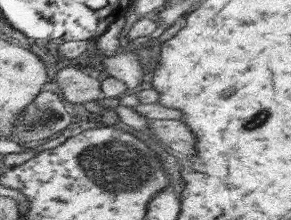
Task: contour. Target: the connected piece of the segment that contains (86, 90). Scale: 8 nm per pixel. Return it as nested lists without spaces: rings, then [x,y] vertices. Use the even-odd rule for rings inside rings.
[[[68,65],[57,71],[56,81],[68,105],[92,102],[104,96],[100,80],[92,78],[88,69]]]

